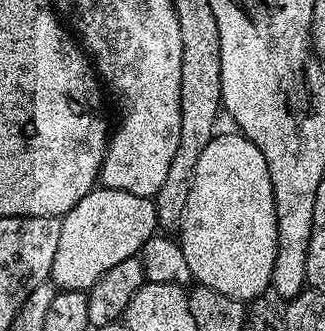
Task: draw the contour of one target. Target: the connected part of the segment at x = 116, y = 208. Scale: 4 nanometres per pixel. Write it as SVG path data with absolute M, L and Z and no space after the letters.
M95 187L60 218L60 239L56 242L50 280L59 290L88 291L104 271L116 267L116 263L124 263L124 259L138 257L157 229L156 207L151 198Z

